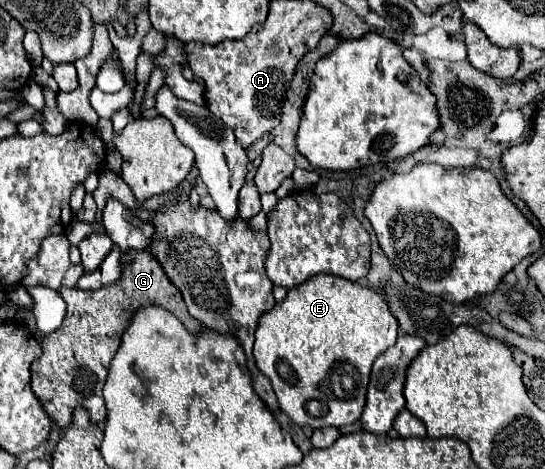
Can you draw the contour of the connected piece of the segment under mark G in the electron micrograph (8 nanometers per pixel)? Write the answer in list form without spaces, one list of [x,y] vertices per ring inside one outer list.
[[[127,251],[123,255],[123,277],[111,285],[97,291],[61,287],[60,294],[67,305],[67,315],[57,331],[43,337],[43,355],[31,365],[31,387],[59,427],[71,423],[71,413],[77,405],[89,409],[93,423],[107,419],[107,407],[101,395],[107,369],[119,349],[121,335],[139,307],[157,303],[171,311],[193,335],[201,331],[201,323],[187,313],[185,301],[175,285],[171,291],[171,281],[151,251]]]

